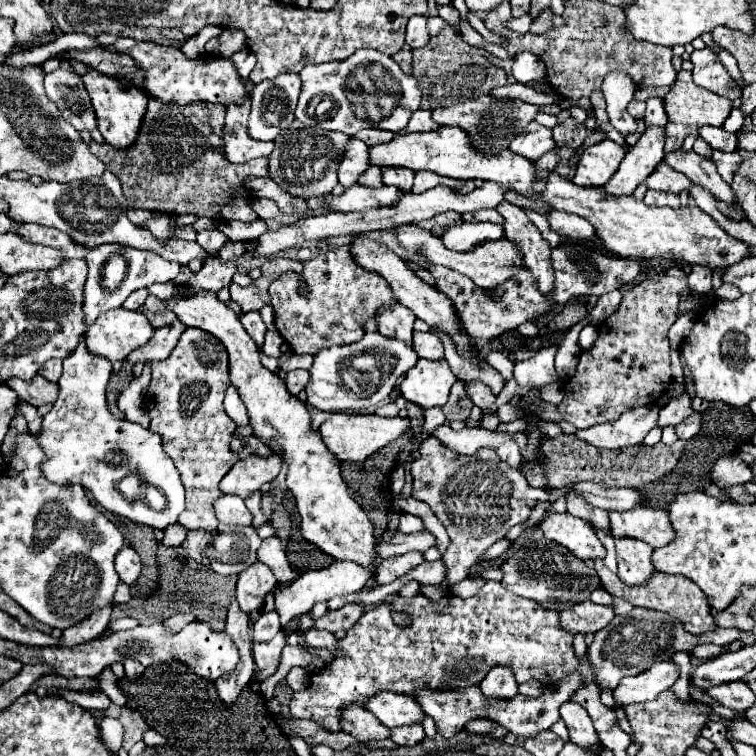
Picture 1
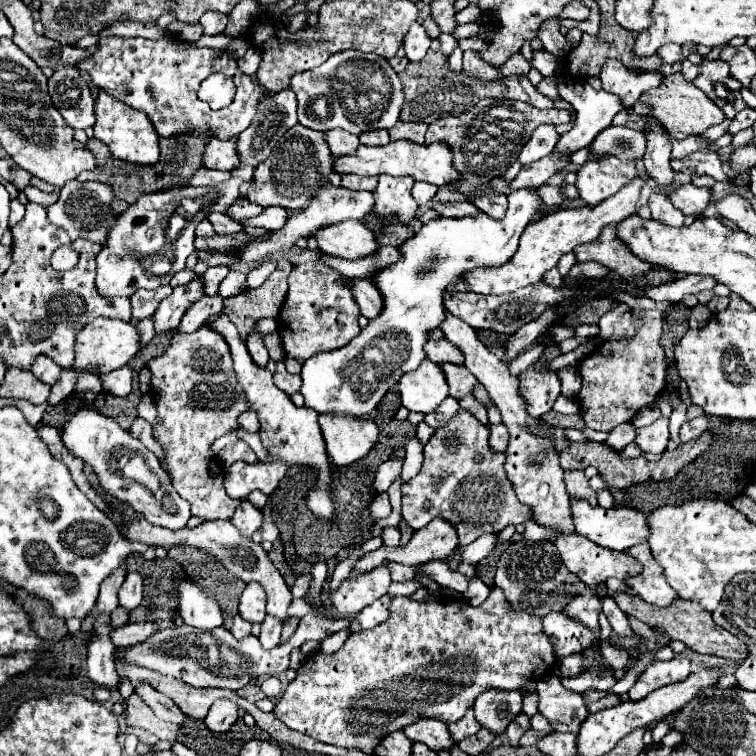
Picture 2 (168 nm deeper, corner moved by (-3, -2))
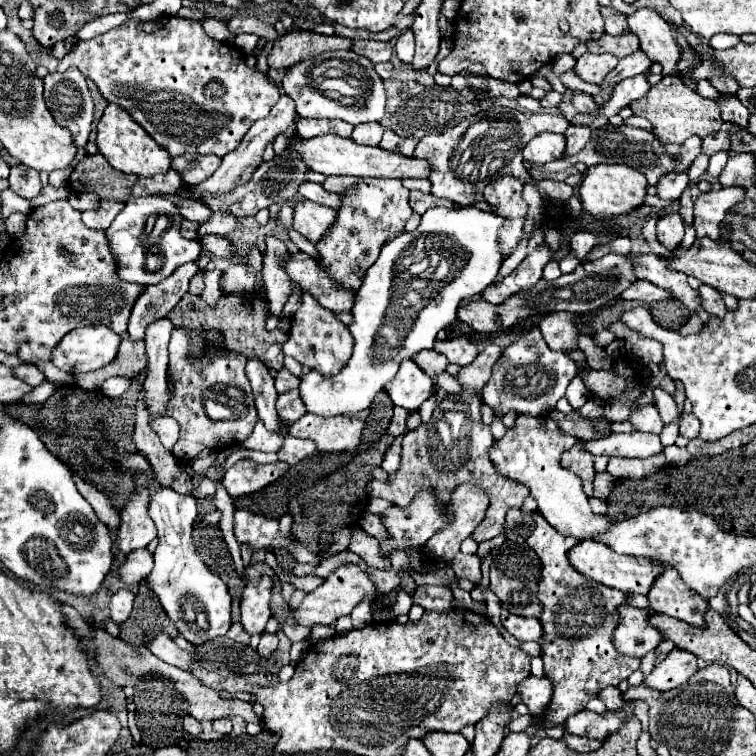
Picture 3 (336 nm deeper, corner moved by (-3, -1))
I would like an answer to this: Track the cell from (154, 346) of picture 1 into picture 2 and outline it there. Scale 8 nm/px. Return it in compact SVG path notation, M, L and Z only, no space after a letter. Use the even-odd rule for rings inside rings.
M214 295L214 297L200 297L198 301L194 301L188 311L184 313L182 317L182 323L178 327L178 331L184 331L184 333L192 333L196 331L200 325L204 325L204 321L210 317L210 315L218 315L222 313L222 297L220 295Z

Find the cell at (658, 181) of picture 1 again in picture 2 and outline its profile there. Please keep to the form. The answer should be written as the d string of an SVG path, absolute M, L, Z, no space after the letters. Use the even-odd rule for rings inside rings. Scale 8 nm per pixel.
M682 185L670 191L672 203L686 215L702 217L706 207L712 203L712 189L710 187L696 187L696 185Z

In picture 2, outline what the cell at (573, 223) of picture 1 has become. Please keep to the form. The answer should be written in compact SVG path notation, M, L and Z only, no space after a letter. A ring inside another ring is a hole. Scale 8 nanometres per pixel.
M608 225L608 229L602 231L602 235L592 241L578 245L574 249L578 261L596 261L606 265L612 271L618 271L622 277L638 277L646 275L652 269L658 269L656 265L648 265L646 261L640 261L618 237L616 225Z

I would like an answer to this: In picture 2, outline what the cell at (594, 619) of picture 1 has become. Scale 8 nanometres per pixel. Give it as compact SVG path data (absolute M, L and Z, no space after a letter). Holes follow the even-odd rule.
M548 613L542 621L544 633L548 633L548 639L556 649L556 659L580 653L580 649L586 649L594 639L594 633L588 627L566 617L564 613Z

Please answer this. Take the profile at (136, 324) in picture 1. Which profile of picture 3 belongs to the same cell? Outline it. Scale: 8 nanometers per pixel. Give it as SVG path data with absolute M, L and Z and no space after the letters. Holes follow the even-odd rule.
M104 324L80 326L56 346L52 362L68 374L98 370L118 356L120 342L122 338Z

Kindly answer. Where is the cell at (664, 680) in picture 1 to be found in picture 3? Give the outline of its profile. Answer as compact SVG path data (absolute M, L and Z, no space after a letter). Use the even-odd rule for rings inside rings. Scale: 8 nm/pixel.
M674 648L660 664L654 666L654 670L644 678L642 684L648 686L650 690L658 690L658 692L672 690L672 688L688 682L688 678L698 670L696 662L698 660L694 654Z

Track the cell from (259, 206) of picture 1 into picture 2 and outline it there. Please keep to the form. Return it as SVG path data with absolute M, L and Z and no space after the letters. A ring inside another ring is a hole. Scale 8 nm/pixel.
M238 197L238 201L234 201L234 203L228 207L226 215L228 215L230 219L236 219L236 223L244 225L248 219L260 215L262 211L264 211L264 207L260 207L260 205L256 205L256 203L250 203L250 201L246 201L244 197Z

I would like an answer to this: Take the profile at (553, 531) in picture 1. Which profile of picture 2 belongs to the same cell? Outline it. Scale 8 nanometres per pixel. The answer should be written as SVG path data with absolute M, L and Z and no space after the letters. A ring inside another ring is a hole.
M572 533L568 537L558 537L556 539L556 549L566 565L566 569L576 575L582 583L586 583L588 587L598 587L602 583L606 583L610 577L616 577L620 581L632 577L632 575L638 575L642 573L642 565L638 561L634 561L634 557L630 557L628 553L620 553L620 551L610 551L610 549L604 549L592 541L588 541L586 537L578 535L578 533Z

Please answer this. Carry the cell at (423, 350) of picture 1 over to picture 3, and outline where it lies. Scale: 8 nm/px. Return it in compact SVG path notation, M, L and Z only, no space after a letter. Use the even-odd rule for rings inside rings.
M450 338L450 340L436 340L434 350L444 354L452 364L468 366L478 356L478 348L468 338Z

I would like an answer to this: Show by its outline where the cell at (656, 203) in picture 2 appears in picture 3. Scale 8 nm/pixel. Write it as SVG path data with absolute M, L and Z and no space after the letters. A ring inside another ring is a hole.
M678 212L662 214L658 218L658 240L666 248L678 246L682 242L682 236L684 236L684 220Z

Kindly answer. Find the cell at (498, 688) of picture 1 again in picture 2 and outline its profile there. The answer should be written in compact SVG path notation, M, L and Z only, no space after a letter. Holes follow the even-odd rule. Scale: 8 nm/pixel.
M484 691L474 703L474 717L480 727L502 735L506 727L520 715L522 695L518 691Z

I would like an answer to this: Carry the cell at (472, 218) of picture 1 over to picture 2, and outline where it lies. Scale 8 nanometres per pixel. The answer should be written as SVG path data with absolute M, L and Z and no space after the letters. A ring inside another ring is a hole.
M468 201L450 203L450 205L446 205L446 203L434 203L432 209L438 211L442 217L464 217L464 215L476 215L476 213L480 213L480 211L474 209L472 203L468 203Z

